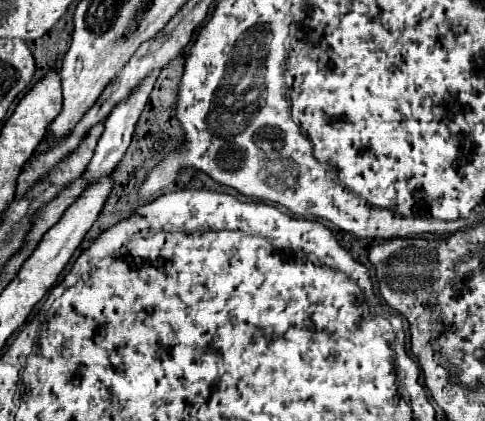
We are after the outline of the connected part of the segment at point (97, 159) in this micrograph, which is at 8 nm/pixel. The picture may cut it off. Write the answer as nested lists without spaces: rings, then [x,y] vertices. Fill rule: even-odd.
[[[156,69],[156,71],[150,73],[146,79],[142,79],[142,81],[132,89],[132,93],[130,93],[128,97],[124,97],[122,101],[118,101],[118,105],[116,105],[116,107],[112,109],[112,113],[108,115],[108,119],[106,119],[106,129],[104,129],[100,141],[98,141],[96,153],[94,153],[94,157],[92,157],[90,165],[88,165],[88,169],[86,169],[86,173],[84,173],[84,177],[86,177],[90,183],[96,181],[98,177],[110,173],[110,171],[120,163],[120,159],[124,157],[124,153],[126,153],[126,149],[128,149],[128,145],[130,145],[130,139],[132,139],[132,135],[134,135],[136,121],[138,121],[140,113],[144,111],[144,105],[146,105],[146,101],[148,101],[148,95],[150,95],[152,89],[154,89],[154,83],[156,83],[156,79],[158,79],[158,73],[160,73],[160,71]]]

